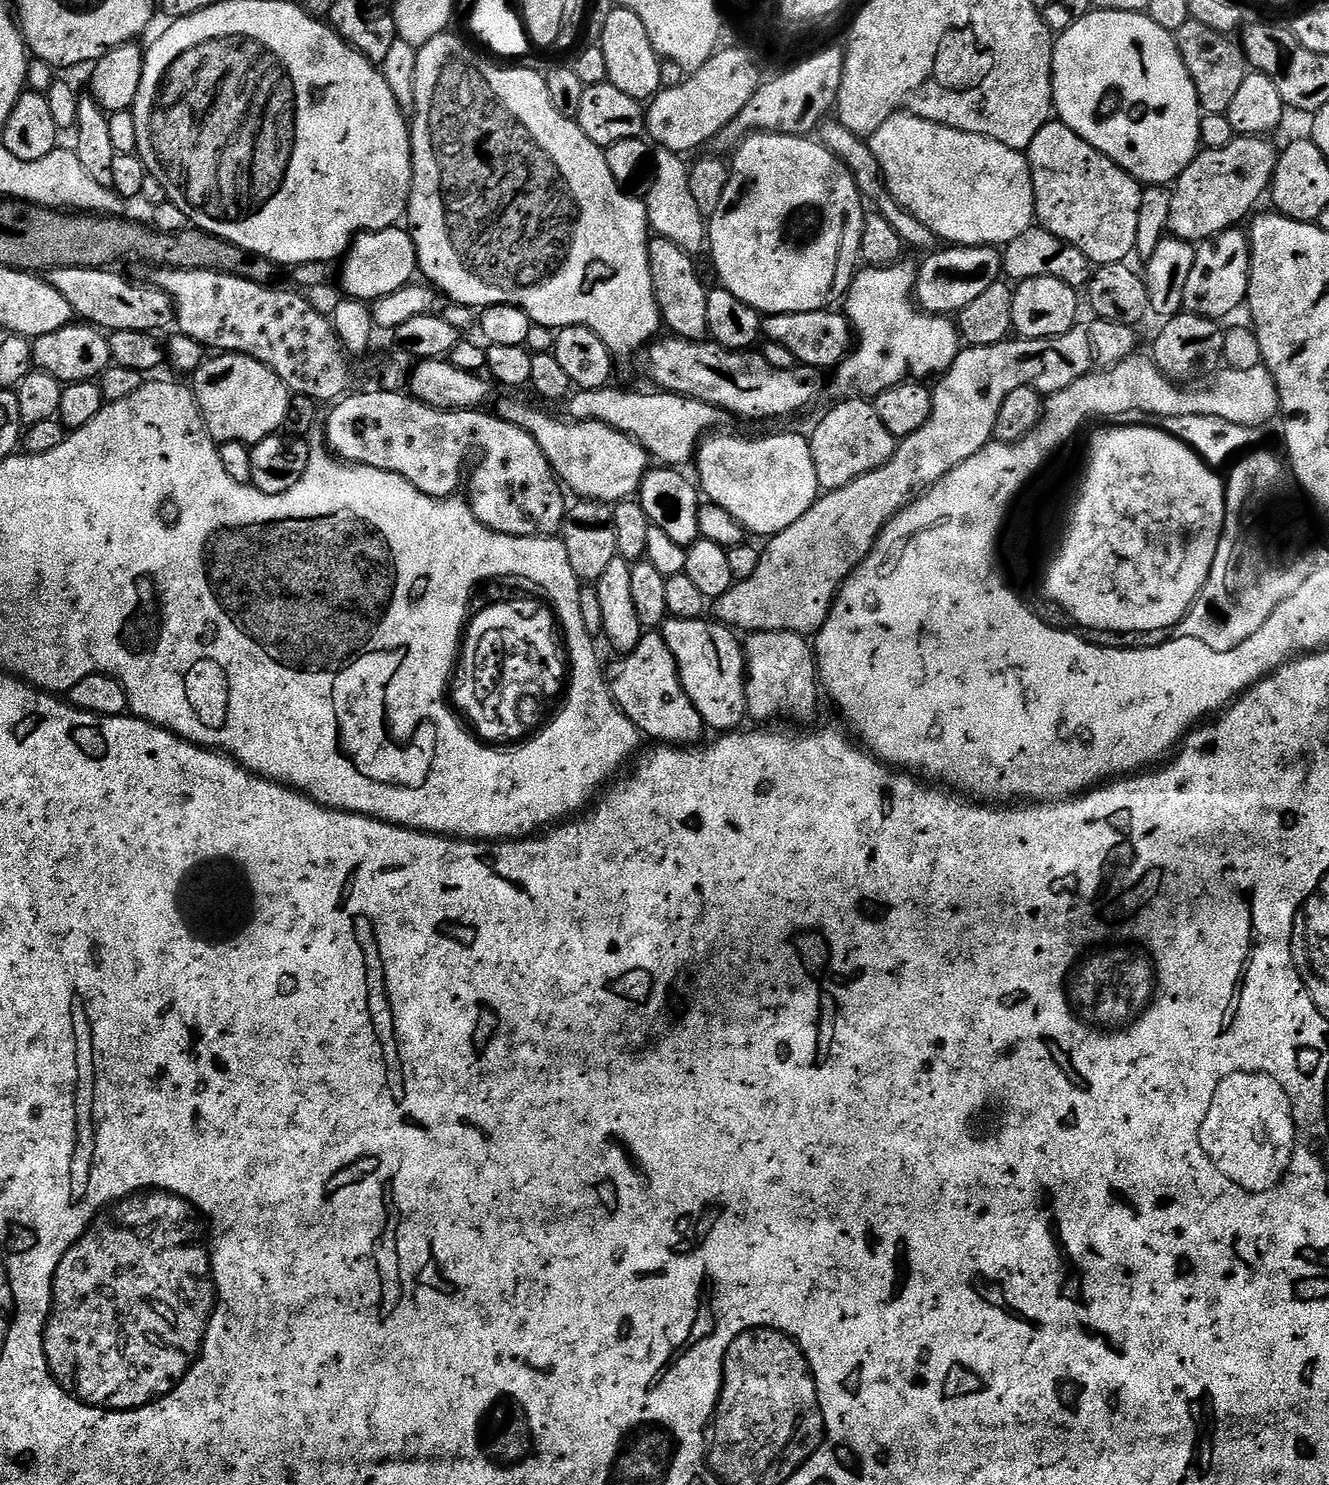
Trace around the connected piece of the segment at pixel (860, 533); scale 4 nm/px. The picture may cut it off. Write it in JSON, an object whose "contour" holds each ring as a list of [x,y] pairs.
{"contour":[[[1083,326],[1074,327],[1066,334],[1055,336],[1053,340],[1009,338],[985,348],[965,347],[957,354],[956,361],[949,366],[947,372],[939,377],[940,385],[931,393],[928,421],[916,433],[899,441],[896,452],[883,468],[859,476],[844,488],[821,495],[816,505],[806,510],[806,514],[802,514],[802,518],[798,518],[794,526],[771,537],[767,541],[768,549],[763,549],[752,576],[733,583],[732,588],[715,605],[717,614],[721,616],[719,619],[729,620],[724,622],[729,625],[737,624],[738,627],[748,628],[747,630],[752,632],[819,632],[826,622],[841,584],[872,553],[872,547],[876,545],[888,521],[908,507],[913,500],[923,496],[946,473],[988,445],[996,430],[998,410],[1002,410],[1002,402],[1006,402],[1006,398],[1014,394],[1014,390],[1035,385],[1035,380],[1040,380],[1041,389],[1061,392],[1075,380],[1089,375],[1097,367],[1096,359],[1099,356],[1099,342]]]}

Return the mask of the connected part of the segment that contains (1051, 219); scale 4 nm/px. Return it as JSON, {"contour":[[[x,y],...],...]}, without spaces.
{"contour":[[[1049,122],[1038,130],[1032,145],[1026,149],[1028,165],[1032,171],[1032,185],[1034,186],[1034,198],[1036,199],[1036,220],[1047,232],[1052,232],[1057,239],[1064,241],[1065,244],[1071,244],[1083,256],[1087,256],[1093,265],[1103,266],[1105,264],[1119,264],[1127,261],[1136,251],[1136,235],[1138,234],[1138,210],[1140,209],[1140,197],[1142,195],[1141,185],[1128,172],[1123,172],[1109,156],[1103,156],[1090,142],[1086,142],[1074,130],[1070,130],[1064,124],[1059,122]]]}

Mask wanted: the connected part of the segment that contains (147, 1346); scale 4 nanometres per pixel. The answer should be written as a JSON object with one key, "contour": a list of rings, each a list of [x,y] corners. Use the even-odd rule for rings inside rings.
{"contour":[[[140,1184],[140,1188],[124,1192],[123,1198],[104,1200],[92,1212],[92,1220],[84,1224],[84,1232],[60,1252],[60,1260],[54,1262],[52,1276],[48,1276],[48,1312],[44,1312],[44,1324],[40,1324],[40,1356],[44,1356],[48,1380],[72,1404],[88,1408],[88,1412],[100,1412],[100,1416],[144,1412],[144,1428],[152,1428],[152,1412],[178,1390],[204,1347],[204,1333],[218,1300],[211,1275],[205,1225],[190,1198],[182,1198],[176,1188]],[[87,1364],[90,1371],[100,1375],[88,1392],[92,1396],[101,1392],[101,1401],[85,1398],[76,1385],[76,1372]]]}

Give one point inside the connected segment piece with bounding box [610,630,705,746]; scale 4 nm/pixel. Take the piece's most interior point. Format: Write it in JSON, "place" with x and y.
{"place":[648,689]}

